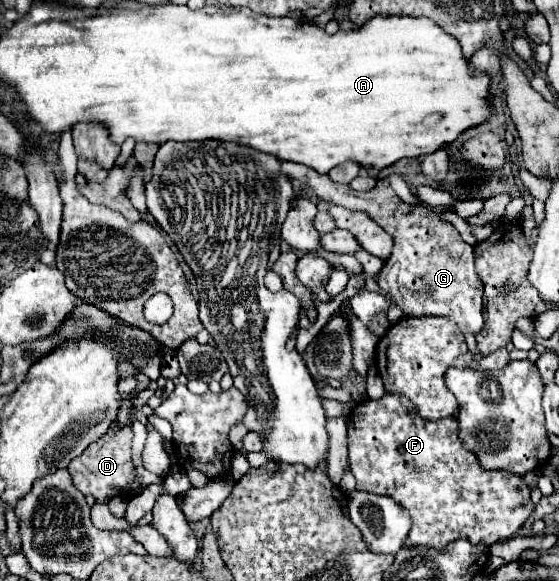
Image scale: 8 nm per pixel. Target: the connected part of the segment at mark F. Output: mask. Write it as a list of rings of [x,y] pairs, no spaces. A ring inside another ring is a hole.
[[[385,393],[381,399],[359,401],[347,417],[349,465],[357,479],[357,489],[377,495],[389,495],[403,505],[413,519],[405,547],[427,545],[443,549],[447,543],[467,537],[473,545],[493,545],[509,539],[533,513],[531,489],[523,477],[509,471],[483,471],[473,453],[463,449],[455,417],[429,421],[417,415],[415,405],[395,393]]]

